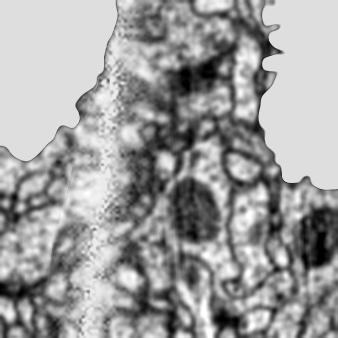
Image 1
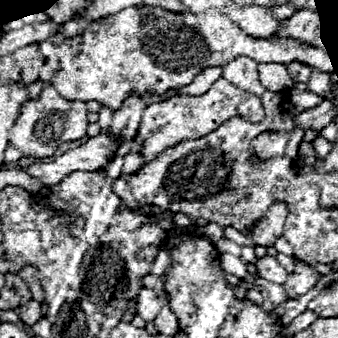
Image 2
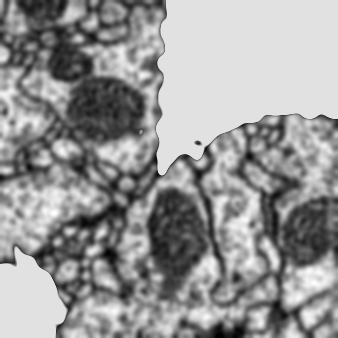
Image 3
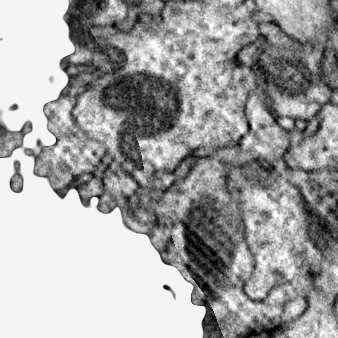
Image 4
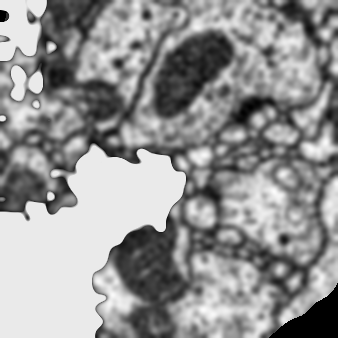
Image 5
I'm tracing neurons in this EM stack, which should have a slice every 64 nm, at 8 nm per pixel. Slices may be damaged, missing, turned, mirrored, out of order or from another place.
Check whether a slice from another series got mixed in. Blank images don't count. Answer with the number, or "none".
none

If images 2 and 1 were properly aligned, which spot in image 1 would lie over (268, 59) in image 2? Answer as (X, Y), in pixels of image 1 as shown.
(277, 318)

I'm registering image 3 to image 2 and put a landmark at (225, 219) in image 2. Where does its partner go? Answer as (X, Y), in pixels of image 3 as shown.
(128, 238)

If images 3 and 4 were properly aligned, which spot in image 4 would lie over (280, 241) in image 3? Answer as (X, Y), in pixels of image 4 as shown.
(314, 237)

